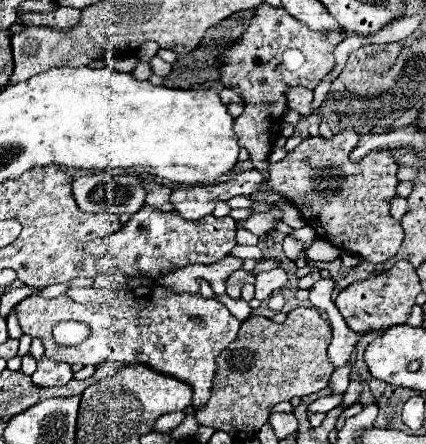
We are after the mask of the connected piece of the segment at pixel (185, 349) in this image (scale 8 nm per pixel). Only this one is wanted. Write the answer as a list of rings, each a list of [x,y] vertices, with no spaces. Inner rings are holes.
[[[162,286],[136,288],[126,294],[114,296],[102,306],[78,304],[68,296],[50,300],[30,296],[16,306],[16,314],[22,332],[28,336],[38,336],[50,360],[82,366],[98,366],[106,360],[126,362],[126,366],[136,362],[148,364],[158,372],[188,382],[192,390],[196,390],[196,408],[202,408],[208,402],[216,370],[214,360],[232,340],[236,340],[240,328],[240,320],[234,318],[222,302],[214,298],[202,298],[200,294],[178,294]],[[196,316],[202,318],[202,326],[194,324],[192,318]],[[62,320],[86,322],[92,334],[78,346],[60,348],[54,344],[52,328]]]

